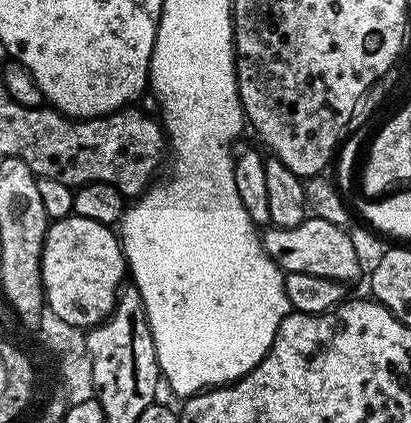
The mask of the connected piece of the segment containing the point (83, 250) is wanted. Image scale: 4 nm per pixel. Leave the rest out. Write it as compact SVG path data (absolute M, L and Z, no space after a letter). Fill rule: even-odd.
M76 215L49 225L43 240L41 275L45 307L72 326L89 330L109 317L117 304L128 265L115 229Z

